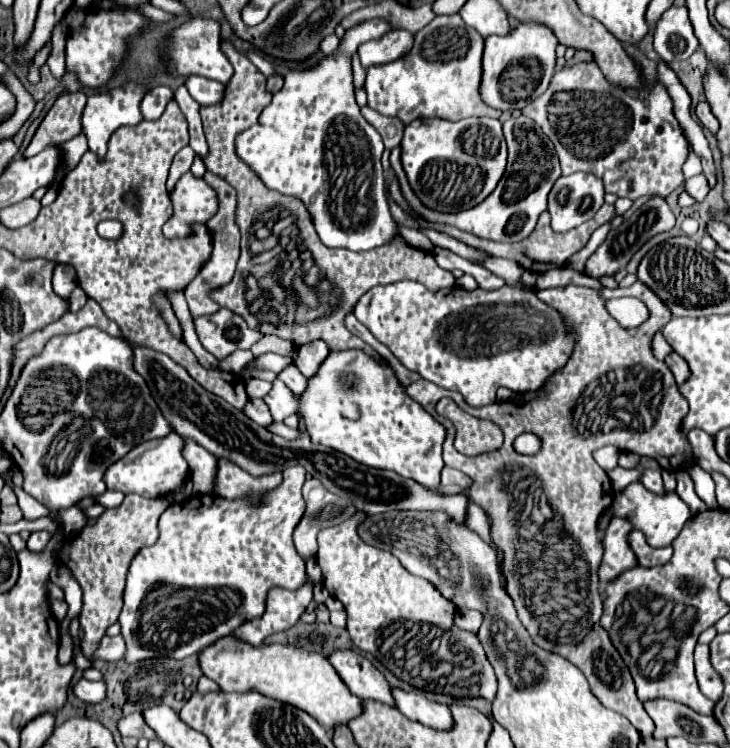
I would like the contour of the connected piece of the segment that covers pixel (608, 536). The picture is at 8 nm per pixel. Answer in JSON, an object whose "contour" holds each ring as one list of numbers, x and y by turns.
{"contour":[[612,518,606,534,604,534,604,558,600,566,600,586,606,588,610,580,616,580,622,570,634,568,636,556,628,546,628,534,632,524,624,518]]}

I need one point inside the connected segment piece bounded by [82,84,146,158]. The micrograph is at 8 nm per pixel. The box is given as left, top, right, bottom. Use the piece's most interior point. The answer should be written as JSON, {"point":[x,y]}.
{"point":[104,113]}

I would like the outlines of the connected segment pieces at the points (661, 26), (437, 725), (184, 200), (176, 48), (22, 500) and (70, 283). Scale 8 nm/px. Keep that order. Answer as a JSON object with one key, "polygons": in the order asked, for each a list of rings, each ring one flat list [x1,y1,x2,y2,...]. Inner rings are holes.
{"polygons":[[[672,6,656,24,654,50,664,62,686,60,696,50,696,36,686,6]],[[394,688,392,696,396,700,396,708,414,722,420,722,434,730,450,730,452,728,452,714,450,708,428,700,420,692,404,692]],[[186,172,180,178,180,182,176,182,174,190,170,192,170,200,172,200,174,212,172,212,172,218,162,228,166,238,186,238,186,236,192,236,194,234,194,230,192,230,194,224,206,224,208,218,212,218,218,212,216,192,202,178,196,178,192,172]],[[190,18,178,30,172,32,168,42,168,56,170,56,170,70,174,74,198,74,216,82,226,84,232,78,232,64,228,56,220,50,220,24,214,20,204,18]],[[14,488,14,492,18,496,18,506,20,506,20,510,22,510,26,520,34,520,34,518,42,518,42,516,52,516,48,512,48,508,44,508,38,500,28,496,22,488]],[[56,264,52,282,54,282,54,292,68,301,70,292,76,288,76,282,78,282,76,270,72,270,68,264]]]}

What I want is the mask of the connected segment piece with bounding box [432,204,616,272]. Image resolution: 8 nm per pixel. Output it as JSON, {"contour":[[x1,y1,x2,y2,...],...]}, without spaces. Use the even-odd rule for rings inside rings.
{"contour":[[604,204,604,206,596,212,596,216,594,216,592,220,584,222,584,226,556,234,556,232,552,230,552,226,550,226,550,214,548,214,548,212,542,212,542,214,540,214,540,220,538,220,538,224,536,224,536,228,534,228,534,232,532,232,526,240,522,240,522,242,518,242,518,244,498,244,498,242,482,240,482,238,476,238,476,236,472,236,472,234,468,234,468,232,460,232,460,230,454,230,454,228,448,228,448,226,436,226,436,224,432,224,432,228,442,230,442,232,448,232,448,234,452,234,454,238,458,238,458,240,462,240,462,242,466,242,466,244,470,244,470,246,474,246,474,248,476,248,476,246,484,246,486,252,490,252,490,254,494,254,494,256,500,256,500,258,516,260,516,262,522,264,526,270,532,270,532,272,534,272,534,270,544,270,544,264,564,266,566,260,568,260,568,256,572,256,574,252,578,252,578,250,588,242,590,234,592,234,598,226,606,224,614,214,616,214,616,208,610,206,610,204]]}

